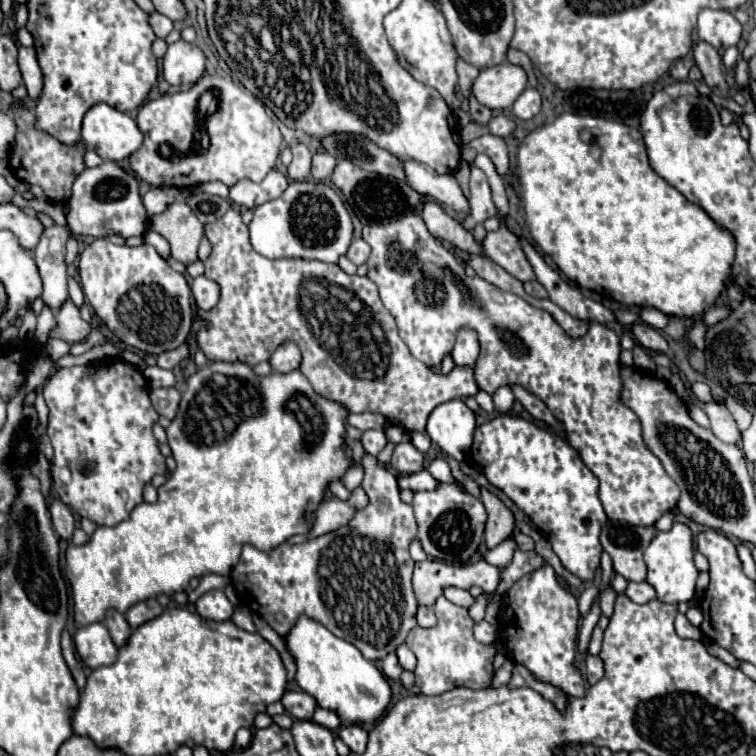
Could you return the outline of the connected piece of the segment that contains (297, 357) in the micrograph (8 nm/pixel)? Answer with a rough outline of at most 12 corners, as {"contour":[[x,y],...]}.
{"contour":[[284,342],[270,356],[274,372],[292,372],[302,354],[294,342]]}

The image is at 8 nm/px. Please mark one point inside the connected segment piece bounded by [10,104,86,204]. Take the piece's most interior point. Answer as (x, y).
(37, 158)

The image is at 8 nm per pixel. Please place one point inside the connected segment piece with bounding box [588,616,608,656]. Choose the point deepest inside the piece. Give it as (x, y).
(596, 641)

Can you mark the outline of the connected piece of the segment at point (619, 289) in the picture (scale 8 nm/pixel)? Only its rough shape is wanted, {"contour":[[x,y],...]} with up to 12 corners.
{"contour":[[566,112],[518,146],[572,282],[698,316],[734,238],[640,130]]}

